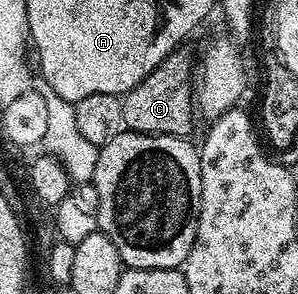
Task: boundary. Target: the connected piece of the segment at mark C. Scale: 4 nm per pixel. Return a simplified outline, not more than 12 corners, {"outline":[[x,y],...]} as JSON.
{"outline":[[167,55],[121,98],[125,130],[189,138],[195,58]]}

